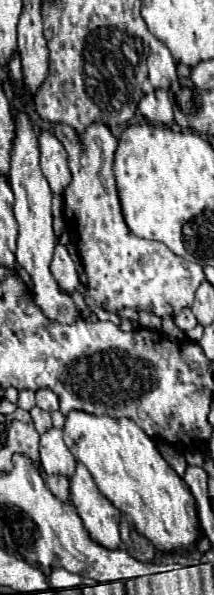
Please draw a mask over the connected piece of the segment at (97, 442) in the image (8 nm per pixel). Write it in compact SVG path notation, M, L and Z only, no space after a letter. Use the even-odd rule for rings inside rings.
M72 410L66 416L64 442L66 442L68 450L74 454L74 458L90 470L98 490L120 512L124 512L128 516L128 520L132 520L136 530L142 536L146 536L150 542L154 542L156 548L186 552L188 546L196 544L198 512L196 512L194 498L192 498L186 482L166 464L166 460L156 450L154 442L142 432L142 428L136 426L136 422L132 422L130 418L110 418L110 416L88 414L88 412L82 412L82 410Z

